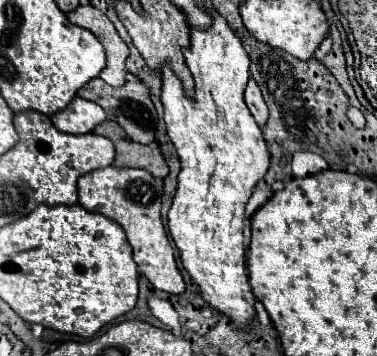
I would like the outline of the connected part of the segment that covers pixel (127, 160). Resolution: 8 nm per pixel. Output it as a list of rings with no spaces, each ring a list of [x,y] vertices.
[[[105,120],[103,124],[93,128],[95,134],[105,136],[113,142],[115,146],[115,166],[127,166],[127,168],[145,168],[147,172],[151,172],[157,178],[165,178],[169,168],[165,164],[165,158],[161,156],[159,148],[155,146],[145,146],[139,142],[133,142],[127,138],[127,134],[123,134],[123,130],[119,128],[119,124]]]

